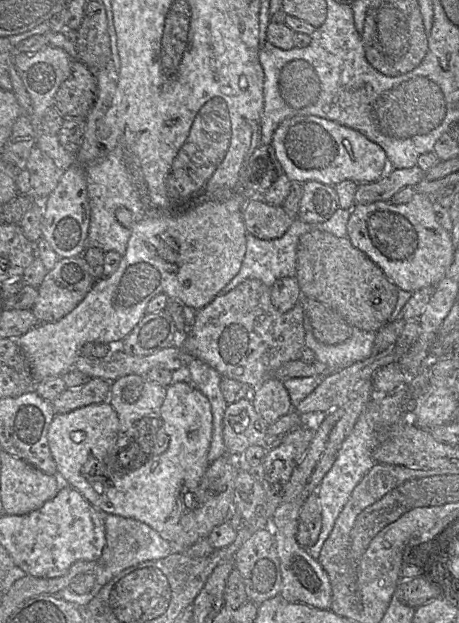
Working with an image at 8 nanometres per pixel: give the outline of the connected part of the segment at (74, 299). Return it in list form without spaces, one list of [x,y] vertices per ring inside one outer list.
[[[83,256],[58,259],[54,268],[46,273],[31,308],[39,323],[56,322],[70,313],[87,295],[97,280]]]

